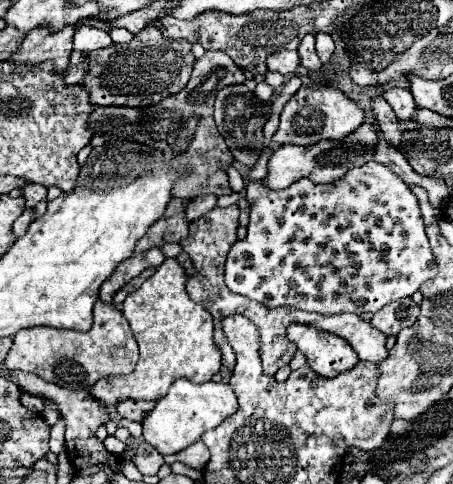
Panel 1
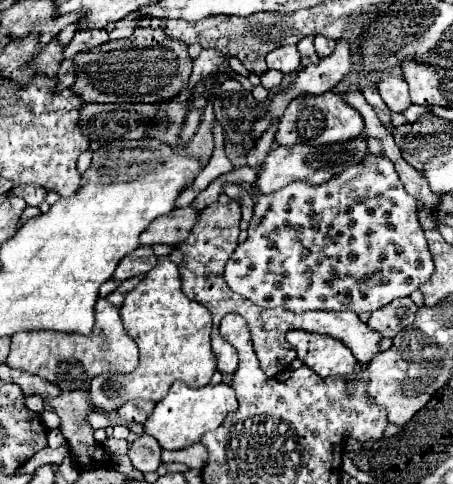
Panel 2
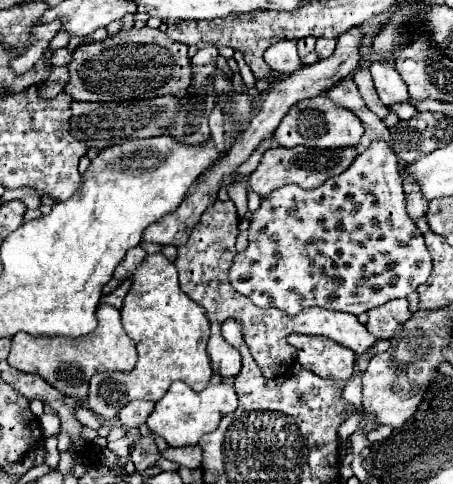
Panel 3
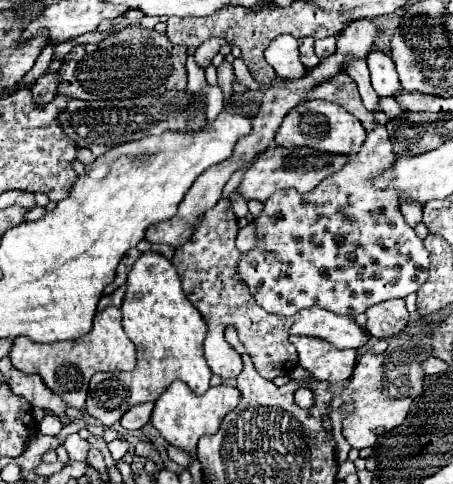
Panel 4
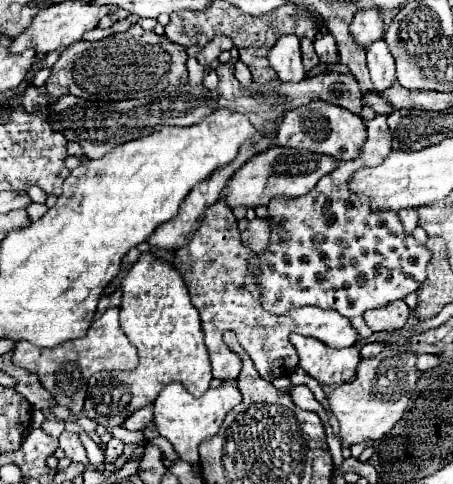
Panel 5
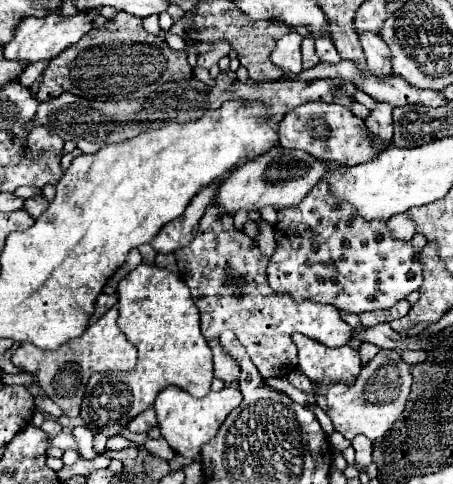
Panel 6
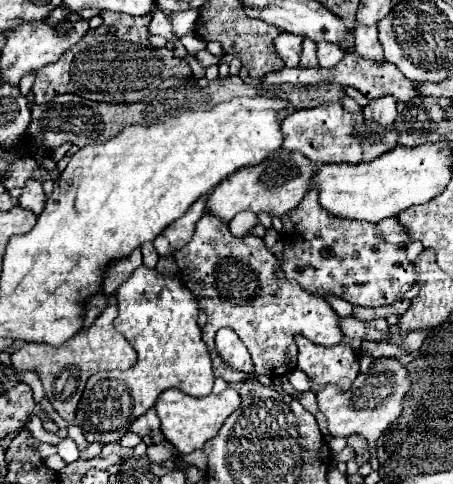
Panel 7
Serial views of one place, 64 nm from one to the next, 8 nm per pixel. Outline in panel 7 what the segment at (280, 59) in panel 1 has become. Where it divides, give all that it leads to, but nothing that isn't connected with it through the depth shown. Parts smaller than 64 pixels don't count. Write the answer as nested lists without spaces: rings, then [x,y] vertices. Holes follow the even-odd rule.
[[[280,32],[280,36],[274,40],[274,46],[276,46],[278,56],[284,60],[284,64],[288,68],[296,68],[298,66],[302,44],[284,44],[284,32]]]

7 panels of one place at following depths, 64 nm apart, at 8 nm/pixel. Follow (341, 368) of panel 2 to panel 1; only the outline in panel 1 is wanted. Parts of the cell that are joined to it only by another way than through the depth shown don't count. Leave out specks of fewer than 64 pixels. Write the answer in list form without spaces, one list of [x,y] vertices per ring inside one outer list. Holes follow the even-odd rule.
[[[292,324],[288,328],[288,340],[306,356],[308,366],[324,378],[334,378],[358,364],[358,356],[350,344],[346,344],[340,336],[326,334],[318,328]]]

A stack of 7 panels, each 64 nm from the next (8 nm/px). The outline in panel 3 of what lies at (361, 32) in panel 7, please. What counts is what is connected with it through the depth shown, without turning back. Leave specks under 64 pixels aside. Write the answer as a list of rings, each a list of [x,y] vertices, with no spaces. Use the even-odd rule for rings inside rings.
[[[374,60],[370,64],[370,72],[372,72],[372,80],[376,86],[376,92],[380,96],[380,100],[390,106],[394,102],[406,102],[408,90],[406,84],[402,82],[400,74],[396,72],[392,62],[384,62],[384,60]]]

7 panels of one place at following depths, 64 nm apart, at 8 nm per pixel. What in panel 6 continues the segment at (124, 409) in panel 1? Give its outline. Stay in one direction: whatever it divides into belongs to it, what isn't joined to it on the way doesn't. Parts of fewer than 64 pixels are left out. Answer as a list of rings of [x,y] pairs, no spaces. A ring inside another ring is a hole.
[[[148,408],[140,416],[136,416],[136,420],[132,420],[128,424],[128,430],[136,432],[136,434],[142,434],[142,432],[148,432],[150,428],[154,428],[156,424],[158,424],[156,422],[156,412],[154,412],[154,408]]]

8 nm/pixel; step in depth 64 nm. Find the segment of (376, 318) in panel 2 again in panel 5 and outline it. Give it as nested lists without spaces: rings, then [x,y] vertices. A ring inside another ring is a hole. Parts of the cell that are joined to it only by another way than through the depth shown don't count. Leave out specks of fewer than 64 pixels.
[[[404,300],[390,302],[386,308],[364,312],[364,320],[366,320],[368,328],[372,328],[374,332],[380,332],[380,330],[392,332],[396,328],[402,328],[406,324],[408,316],[410,316],[410,308],[406,306]]]

